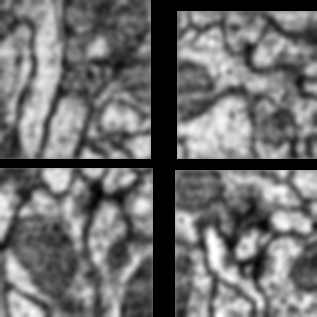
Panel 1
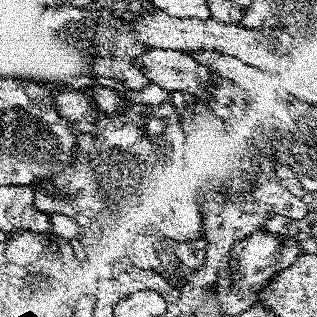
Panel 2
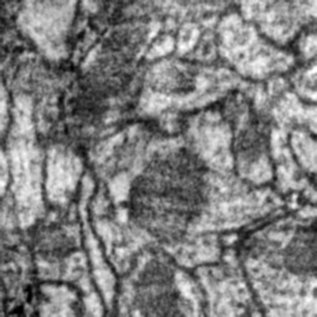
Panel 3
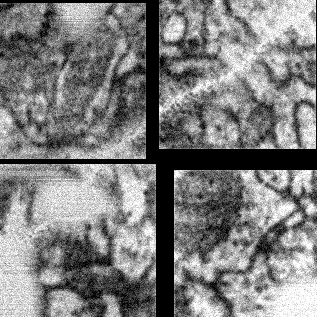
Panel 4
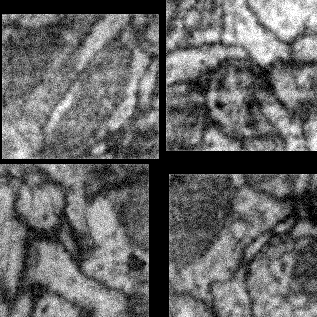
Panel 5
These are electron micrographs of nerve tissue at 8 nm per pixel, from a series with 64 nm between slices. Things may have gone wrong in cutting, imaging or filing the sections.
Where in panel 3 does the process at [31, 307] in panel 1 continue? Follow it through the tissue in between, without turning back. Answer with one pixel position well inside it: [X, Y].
[58, 310]

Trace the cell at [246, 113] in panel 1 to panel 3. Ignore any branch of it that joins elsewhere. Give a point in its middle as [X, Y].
[168, 199]

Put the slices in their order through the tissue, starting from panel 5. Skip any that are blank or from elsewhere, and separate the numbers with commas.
5, 4, 3, 2, 1

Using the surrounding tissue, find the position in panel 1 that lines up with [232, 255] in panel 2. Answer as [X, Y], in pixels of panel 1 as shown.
[259, 79]

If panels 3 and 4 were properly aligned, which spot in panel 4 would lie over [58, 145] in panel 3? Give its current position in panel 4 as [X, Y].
[48, 151]

